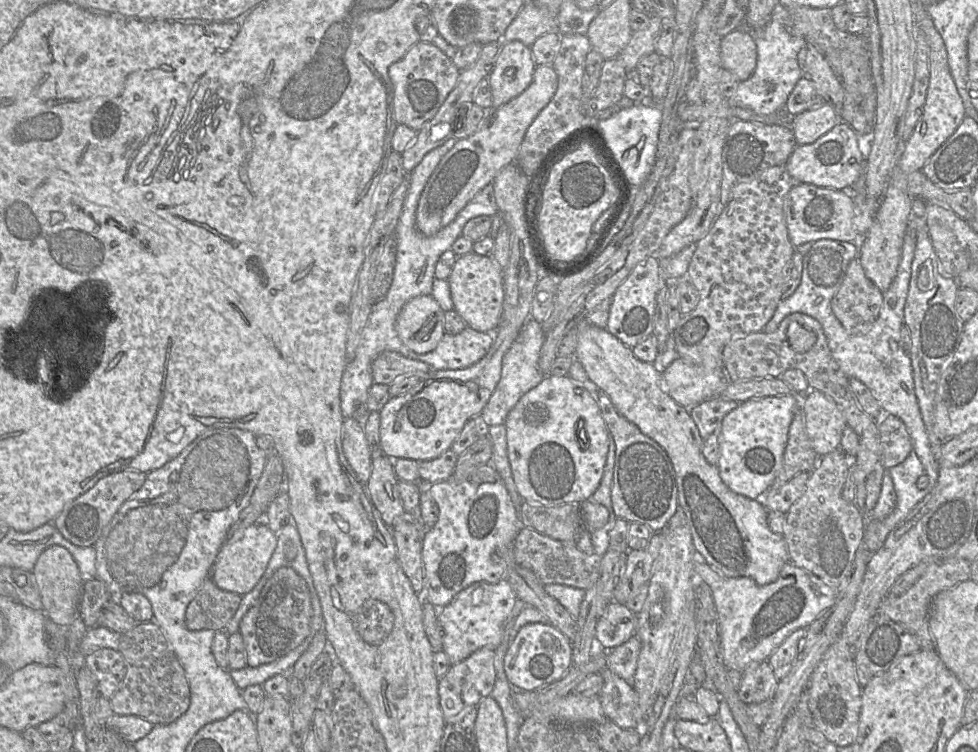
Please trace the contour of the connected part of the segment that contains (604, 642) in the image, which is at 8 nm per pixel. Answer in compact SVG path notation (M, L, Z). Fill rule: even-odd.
M610 602L595 628L595 639L604 647L617 647L635 636L638 624L637 613L625 604Z

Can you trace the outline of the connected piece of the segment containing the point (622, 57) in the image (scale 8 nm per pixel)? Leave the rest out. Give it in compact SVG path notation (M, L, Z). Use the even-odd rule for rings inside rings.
M653 15L646 29L633 32L628 45L617 57L627 72L634 70L642 57L655 52L655 40L661 23L662 19L658 15Z

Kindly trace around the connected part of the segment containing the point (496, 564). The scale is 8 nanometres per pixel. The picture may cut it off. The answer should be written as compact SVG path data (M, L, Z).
M491 463L477 468L463 481L436 482L428 490L437 505L438 519L422 539L423 586L417 594L439 609L472 584L506 579L507 553L523 525Z

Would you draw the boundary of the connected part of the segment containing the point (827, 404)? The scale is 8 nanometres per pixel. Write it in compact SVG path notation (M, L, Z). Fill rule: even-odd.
M817 390L803 394L800 410L804 414L807 437L819 456L840 448L843 431L848 427L836 403Z

